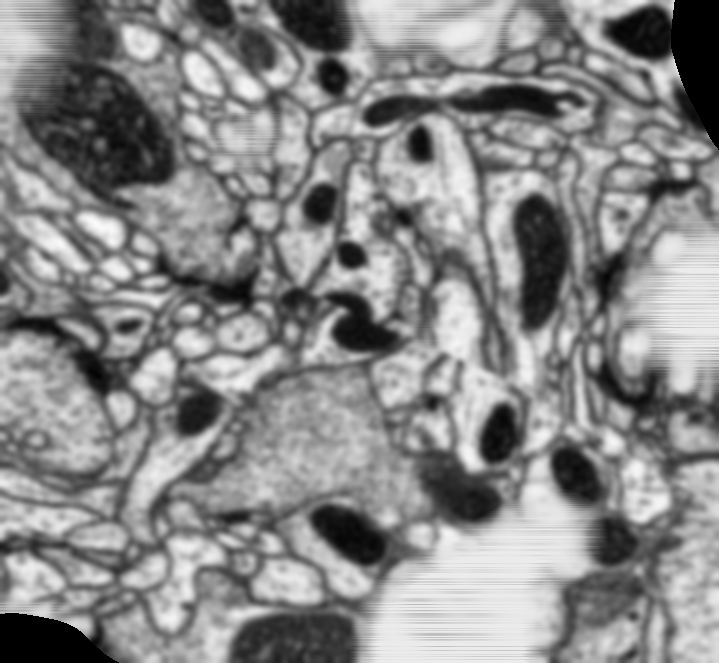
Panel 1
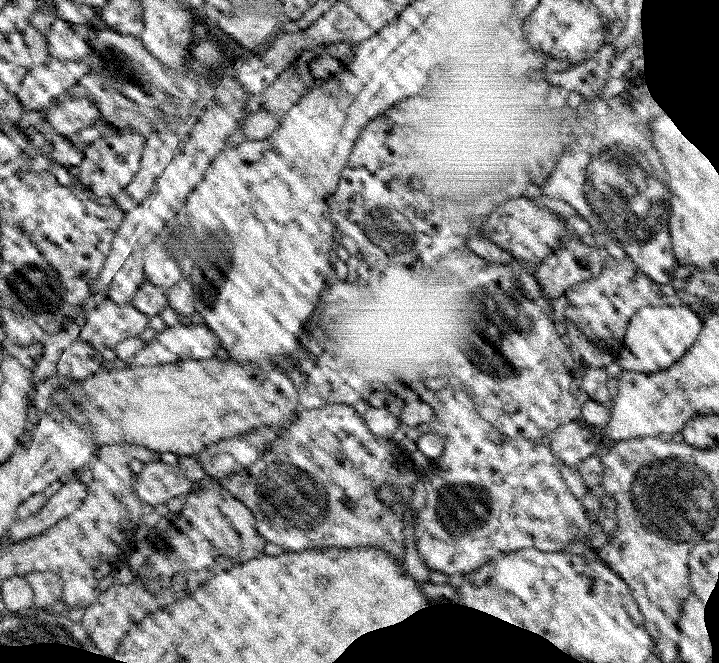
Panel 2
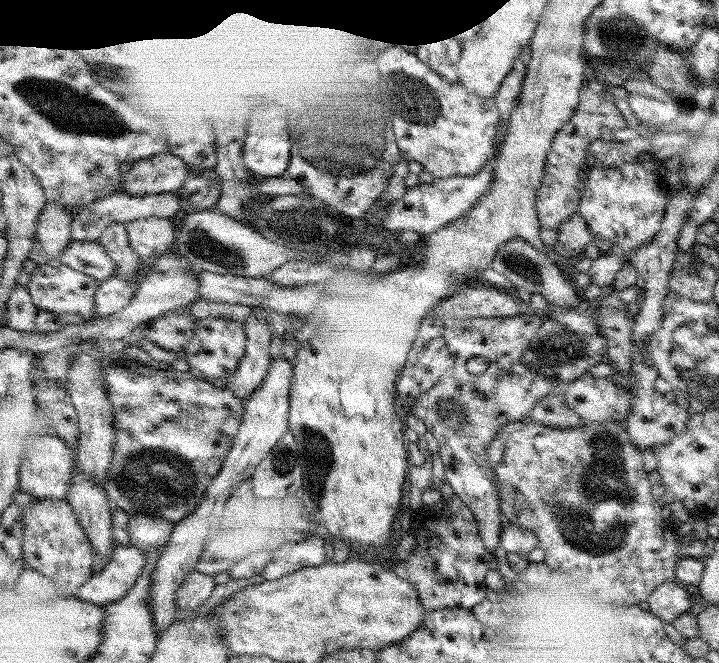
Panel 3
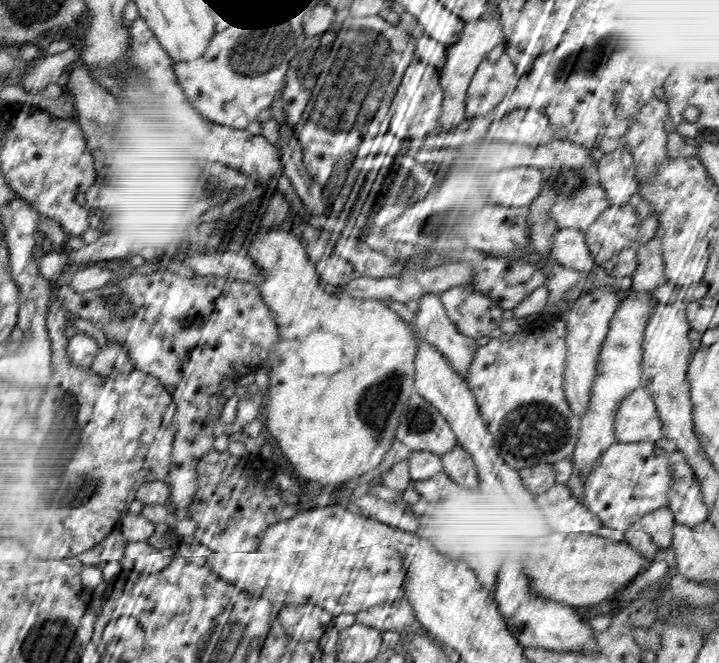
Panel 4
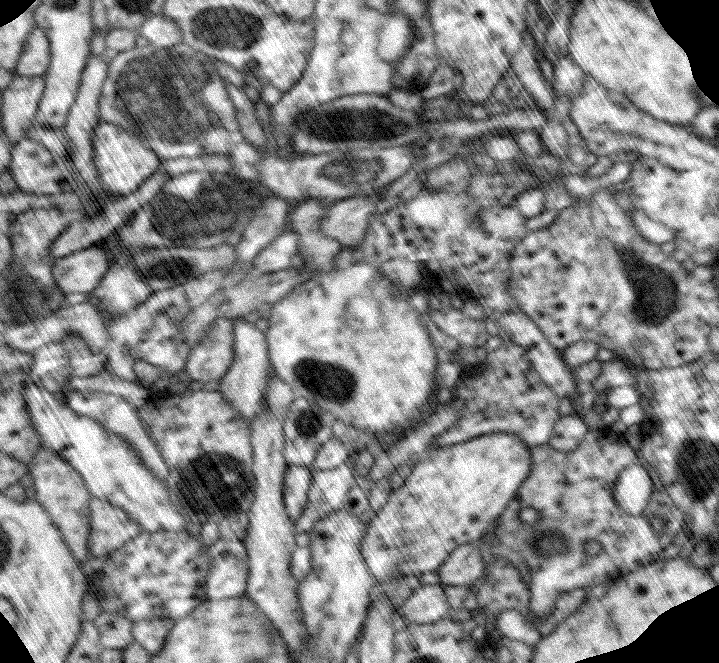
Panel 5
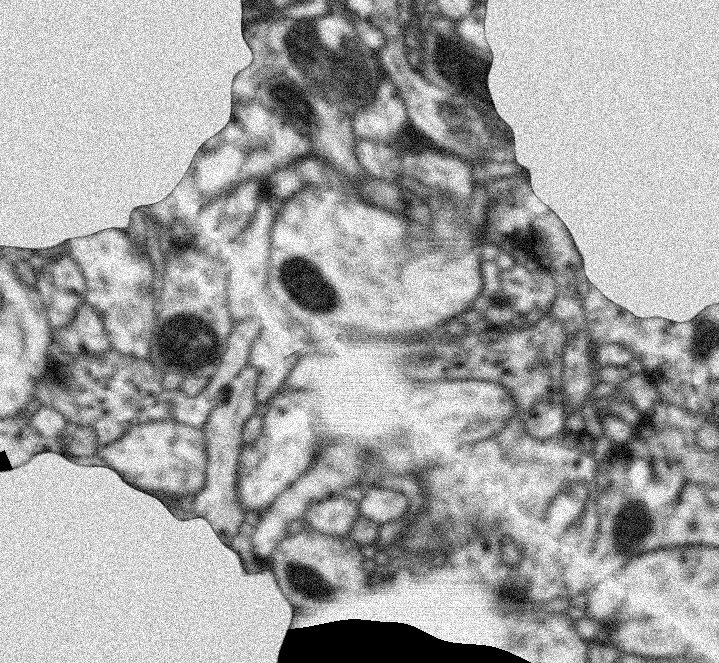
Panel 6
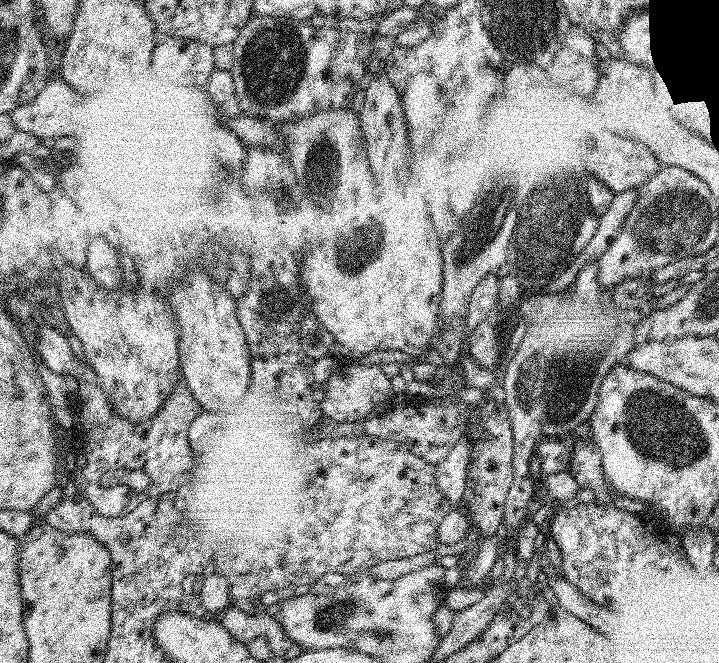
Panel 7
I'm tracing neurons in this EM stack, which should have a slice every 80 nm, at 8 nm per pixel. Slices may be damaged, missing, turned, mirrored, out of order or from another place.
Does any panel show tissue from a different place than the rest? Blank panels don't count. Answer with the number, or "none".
1

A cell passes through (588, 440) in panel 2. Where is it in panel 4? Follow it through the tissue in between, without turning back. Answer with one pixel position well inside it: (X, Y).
(10, 555)

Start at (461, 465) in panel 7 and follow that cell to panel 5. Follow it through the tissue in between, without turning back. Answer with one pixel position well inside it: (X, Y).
(501, 223)

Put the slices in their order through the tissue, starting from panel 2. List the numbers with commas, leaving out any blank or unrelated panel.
2, 3, 4, 5, 6, 7

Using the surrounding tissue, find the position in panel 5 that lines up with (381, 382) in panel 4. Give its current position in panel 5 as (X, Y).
(321, 367)

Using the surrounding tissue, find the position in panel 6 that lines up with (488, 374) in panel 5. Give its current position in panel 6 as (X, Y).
(515, 336)

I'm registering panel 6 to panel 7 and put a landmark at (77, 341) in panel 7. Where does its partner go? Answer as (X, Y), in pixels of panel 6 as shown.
(436, 564)

